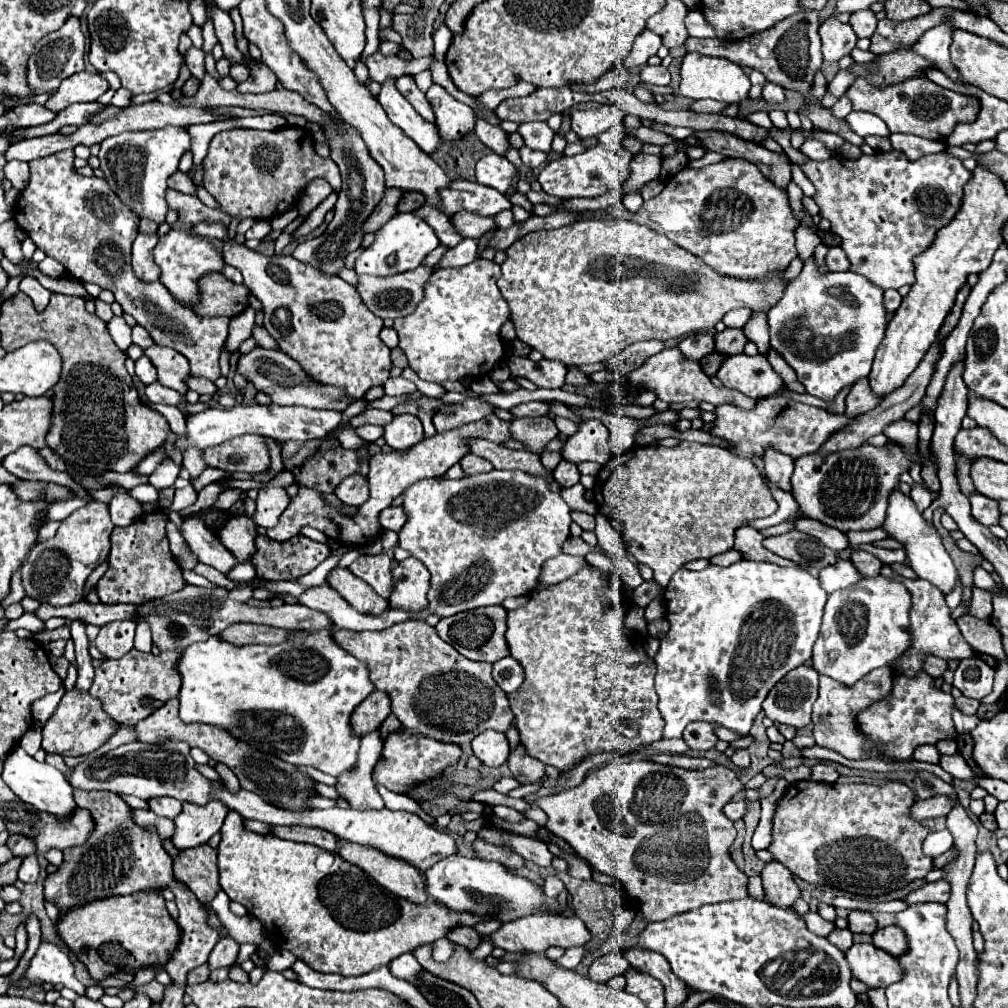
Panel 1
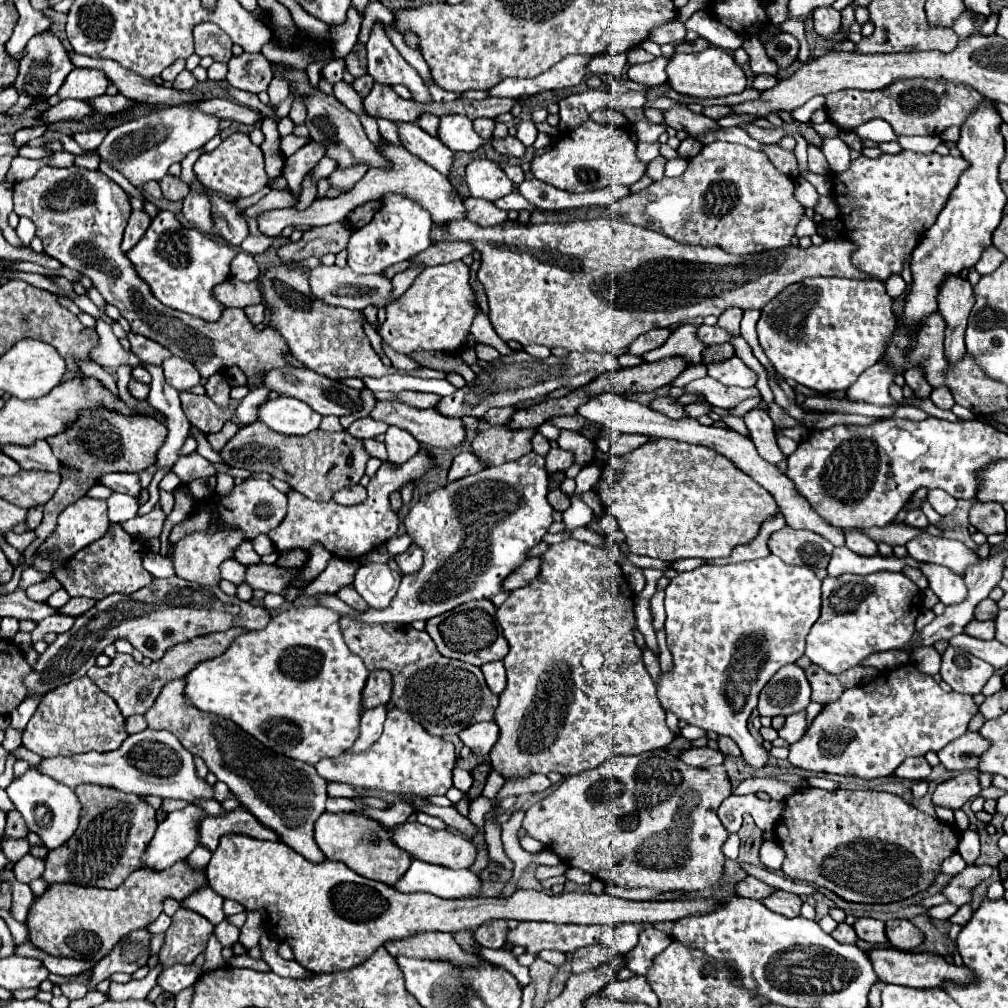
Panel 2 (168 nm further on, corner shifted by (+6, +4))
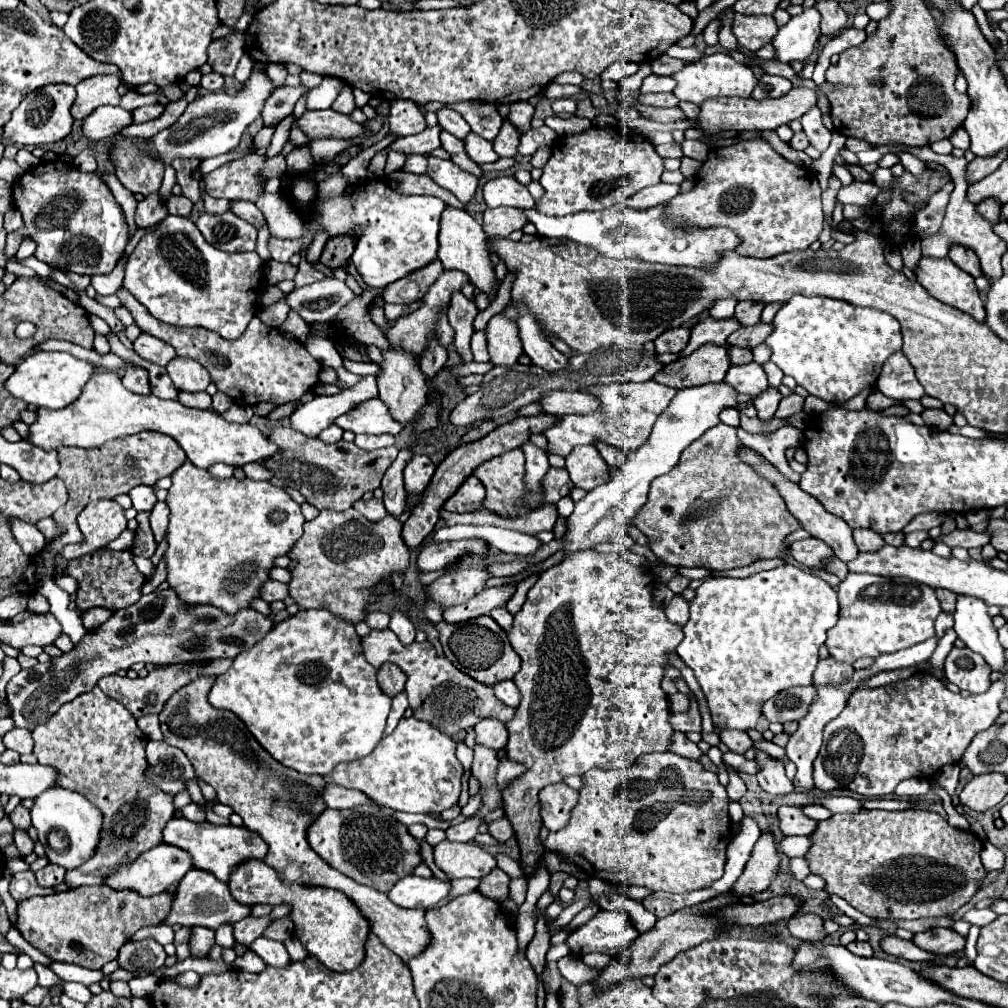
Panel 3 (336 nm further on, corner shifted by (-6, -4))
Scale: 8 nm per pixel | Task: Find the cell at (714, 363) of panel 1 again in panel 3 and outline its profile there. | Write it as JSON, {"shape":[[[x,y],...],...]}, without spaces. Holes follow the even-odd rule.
{"shape":[[[728,347],[730,353],[730,363],[732,365],[744,365],[752,361],[752,351],[750,349],[740,349],[740,347]]]}

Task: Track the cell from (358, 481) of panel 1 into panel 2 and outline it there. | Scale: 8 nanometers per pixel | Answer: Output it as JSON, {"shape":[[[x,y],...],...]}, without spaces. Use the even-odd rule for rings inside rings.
{"shape":[[[352,485],[348,489],[340,489],[334,495],[334,501],[340,505],[358,505],[366,499],[366,489],[362,485]]]}

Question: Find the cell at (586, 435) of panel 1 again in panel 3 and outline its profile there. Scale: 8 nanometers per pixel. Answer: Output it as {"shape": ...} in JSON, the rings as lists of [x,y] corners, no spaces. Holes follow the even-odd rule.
{"shape":[[[552,467],[544,481],[544,501],[546,503],[558,503],[562,497],[566,497],[570,491],[572,491],[572,481],[570,481],[570,475],[568,475],[568,469],[562,467],[562,469],[556,469]]]}

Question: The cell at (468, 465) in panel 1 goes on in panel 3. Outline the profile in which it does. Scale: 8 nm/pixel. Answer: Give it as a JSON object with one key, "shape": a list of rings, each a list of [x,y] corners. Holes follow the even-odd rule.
{"shape":[[[470,475],[460,485],[460,489],[444,503],[444,509],[456,513],[468,513],[476,511],[476,507],[480,507],[482,501],[484,501],[484,485],[476,479],[476,475]]]}

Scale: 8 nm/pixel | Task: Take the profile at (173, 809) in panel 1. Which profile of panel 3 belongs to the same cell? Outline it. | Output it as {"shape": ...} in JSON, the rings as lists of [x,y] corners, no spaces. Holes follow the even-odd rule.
{"shape":[[[190,803],[190,805],[186,805],[184,809],[182,809],[182,815],[186,817],[186,819],[190,819],[190,821],[204,821],[206,819],[206,813],[196,805],[196,803]]]}

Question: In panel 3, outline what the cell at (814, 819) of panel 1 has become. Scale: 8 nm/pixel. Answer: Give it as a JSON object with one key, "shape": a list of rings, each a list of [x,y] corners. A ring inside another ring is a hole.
{"shape":[[[860,809],[856,813],[836,813],[826,821],[818,821],[808,839],[812,845],[806,853],[806,861],[810,873],[824,879],[824,891],[842,897],[854,909],[872,919],[920,919],[952,915],[972,899],[986,875],[980,863],[982,841],[978,835],[952,827],[934,811]]]}

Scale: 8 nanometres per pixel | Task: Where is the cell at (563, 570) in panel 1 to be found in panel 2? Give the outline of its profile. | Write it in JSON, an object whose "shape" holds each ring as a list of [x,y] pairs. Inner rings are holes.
{"shape":[[[538,557],[526,559],[512,575],[508,575],[504,579],[504,591],[512,591],[512,589],[518,589],[518,587],[528,585],[536,577],[538,569],[540,569],[540,559]]]}

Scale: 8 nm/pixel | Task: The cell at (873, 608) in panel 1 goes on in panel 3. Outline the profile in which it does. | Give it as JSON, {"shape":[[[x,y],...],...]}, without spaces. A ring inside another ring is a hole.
{"shape":[[[848,573],[838,585],[840,619],[828,629],[826,647],[830,657],[840,663],[854,663],[860,657],[876,657],[896,653],[934,637],[934,619],[940,613],[940,601],[934,589],[912,579],[888,579],[878,575]],[[910,601],[910,603],[902,603]]]}

